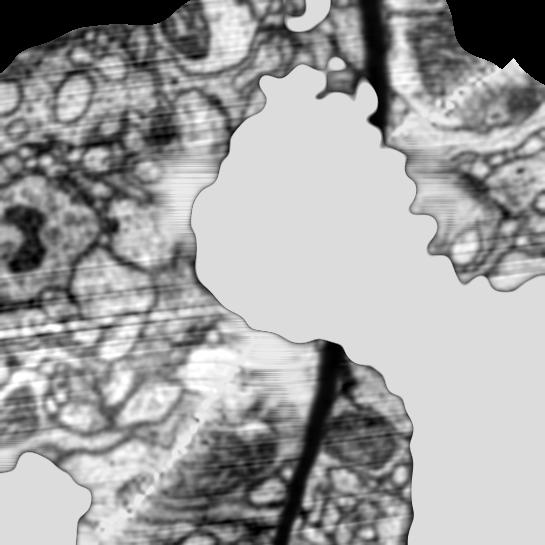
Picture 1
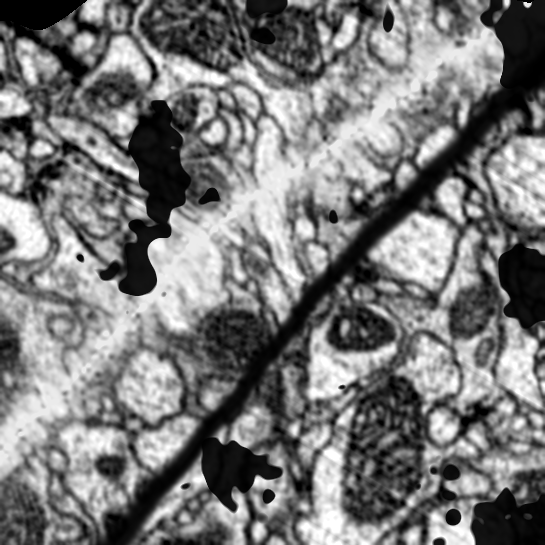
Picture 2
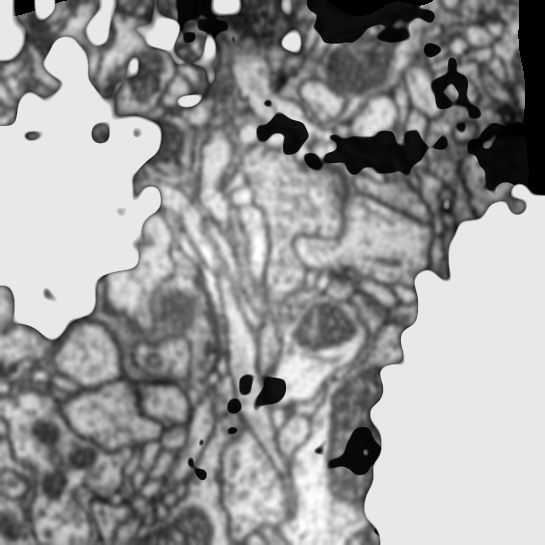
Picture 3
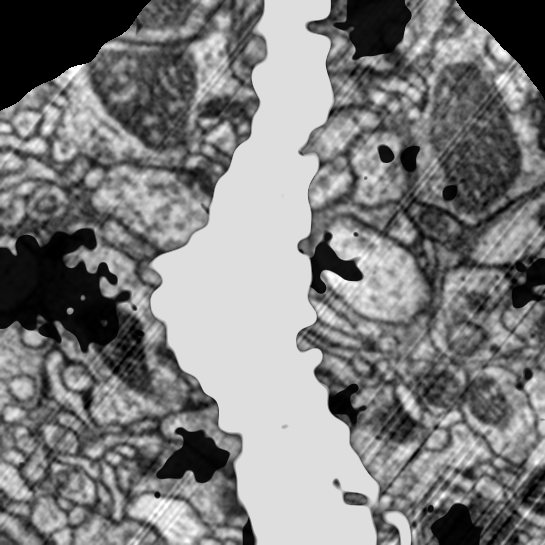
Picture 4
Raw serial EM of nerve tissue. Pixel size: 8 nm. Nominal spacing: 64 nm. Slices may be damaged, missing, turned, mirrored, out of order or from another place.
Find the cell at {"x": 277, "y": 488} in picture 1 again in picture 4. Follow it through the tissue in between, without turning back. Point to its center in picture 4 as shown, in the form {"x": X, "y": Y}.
{"x": 74, "y": 376}

